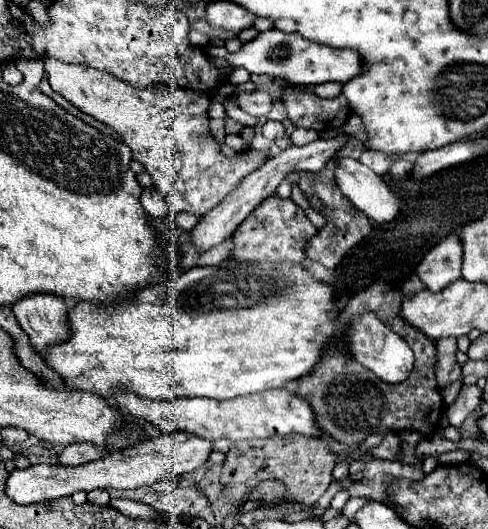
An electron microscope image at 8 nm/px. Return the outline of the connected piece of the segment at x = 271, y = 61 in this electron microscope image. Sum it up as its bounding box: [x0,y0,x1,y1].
[207,29,361,85]

